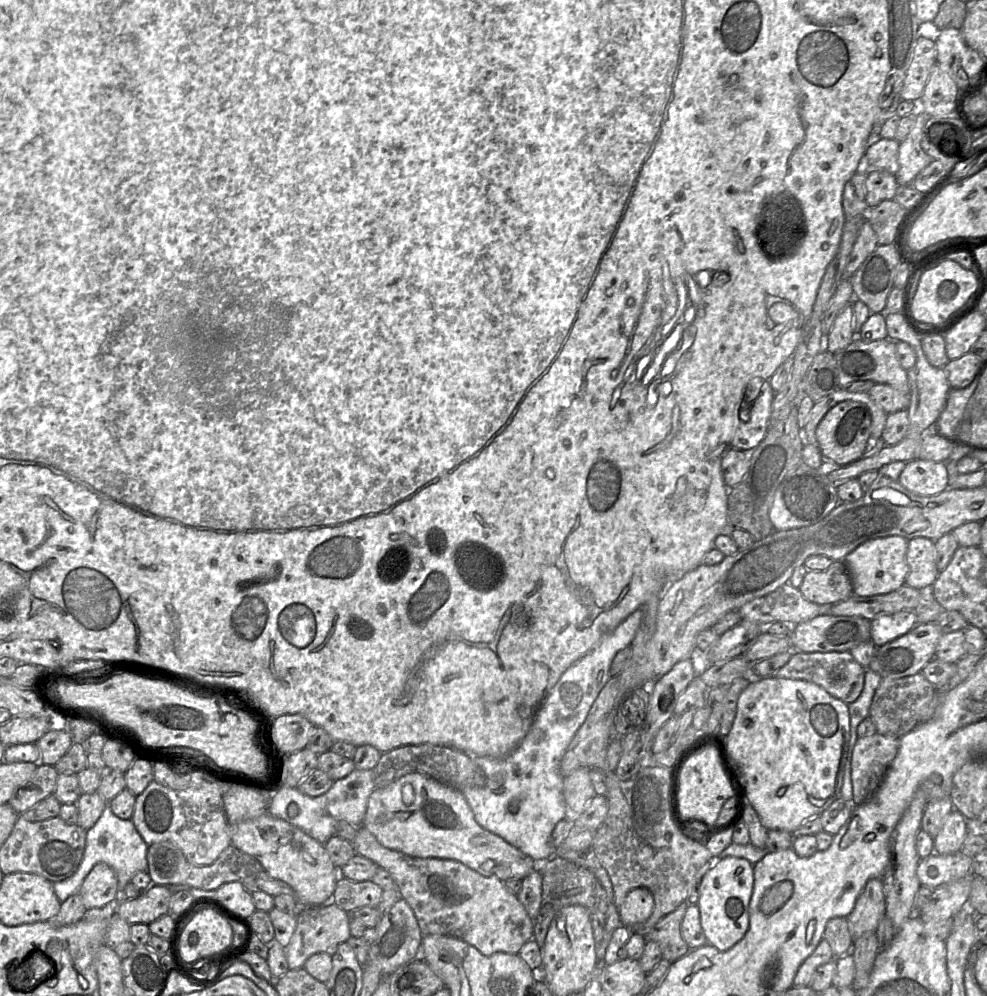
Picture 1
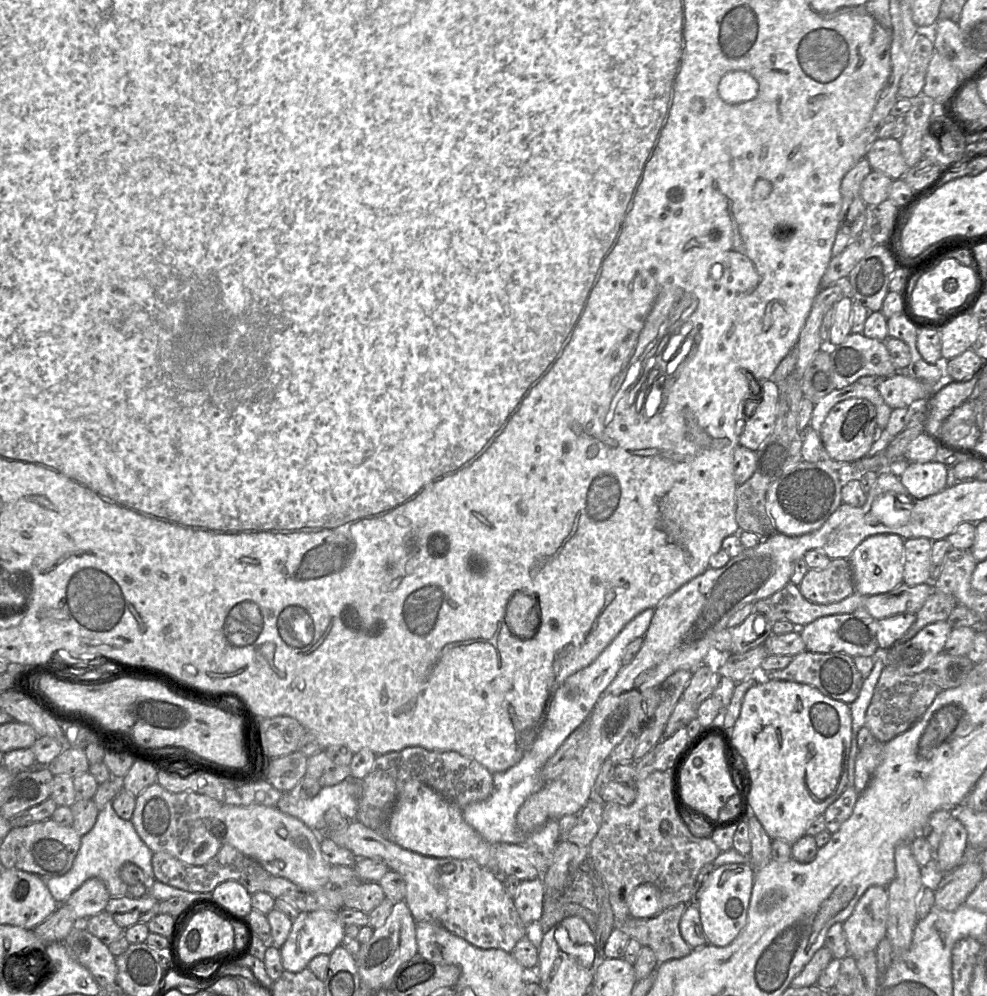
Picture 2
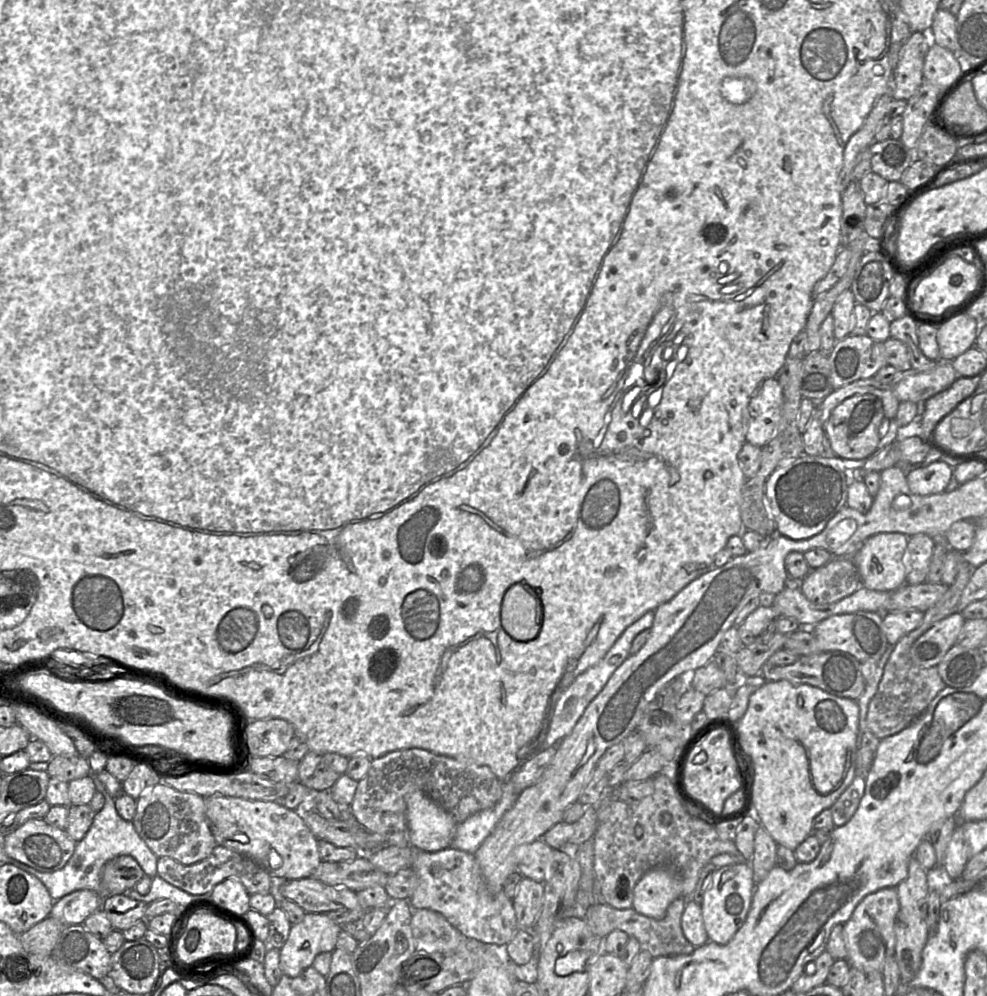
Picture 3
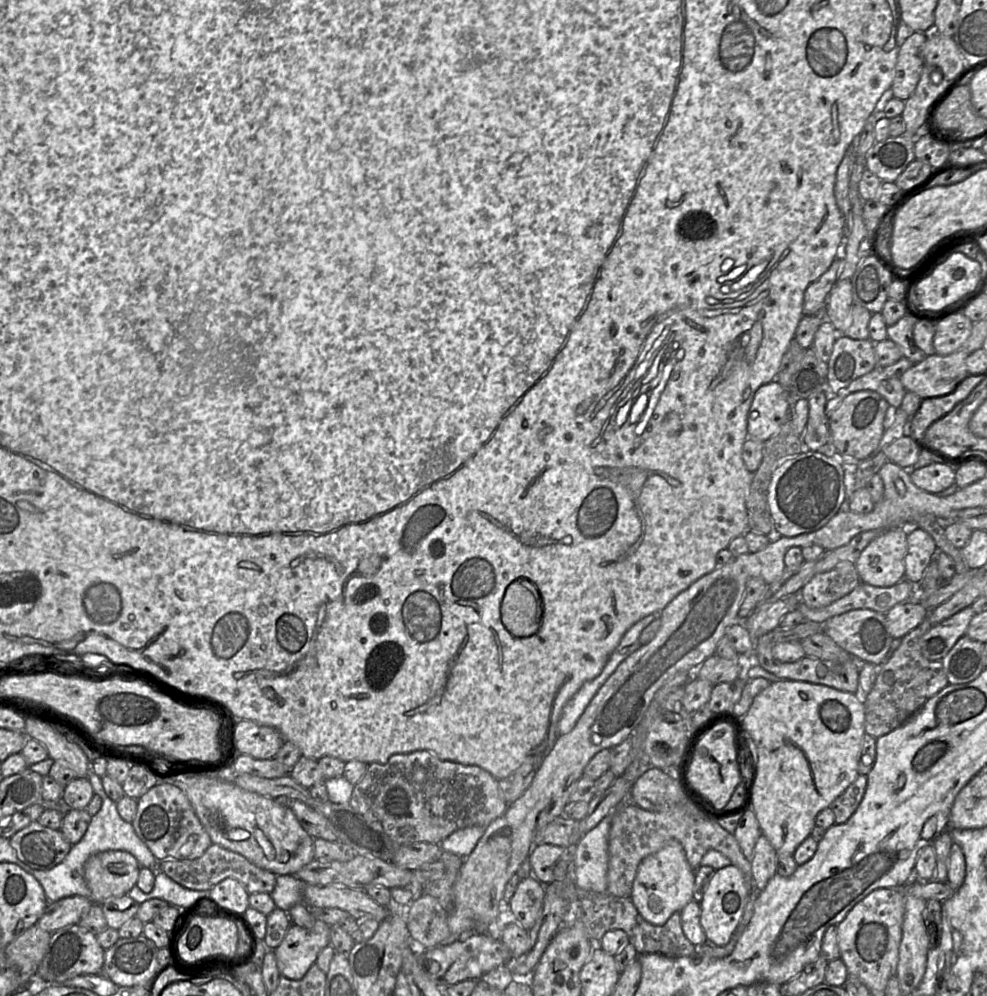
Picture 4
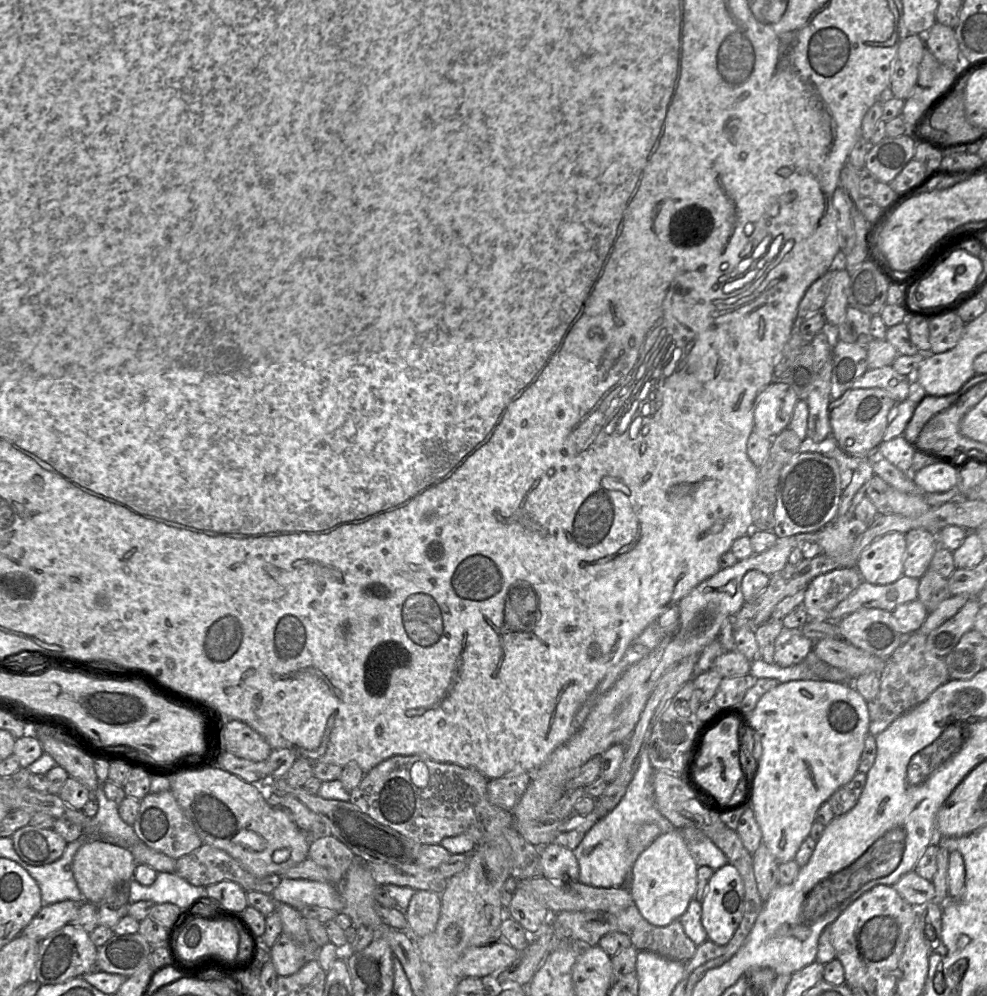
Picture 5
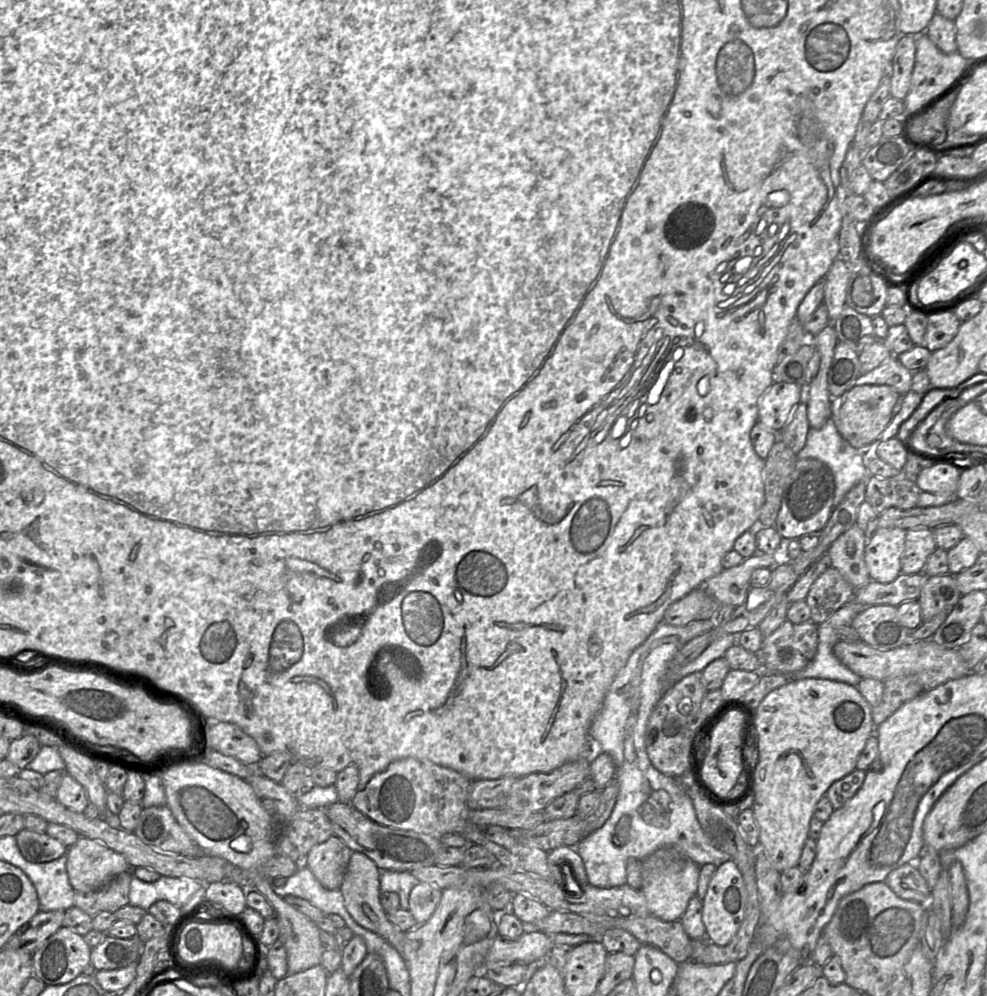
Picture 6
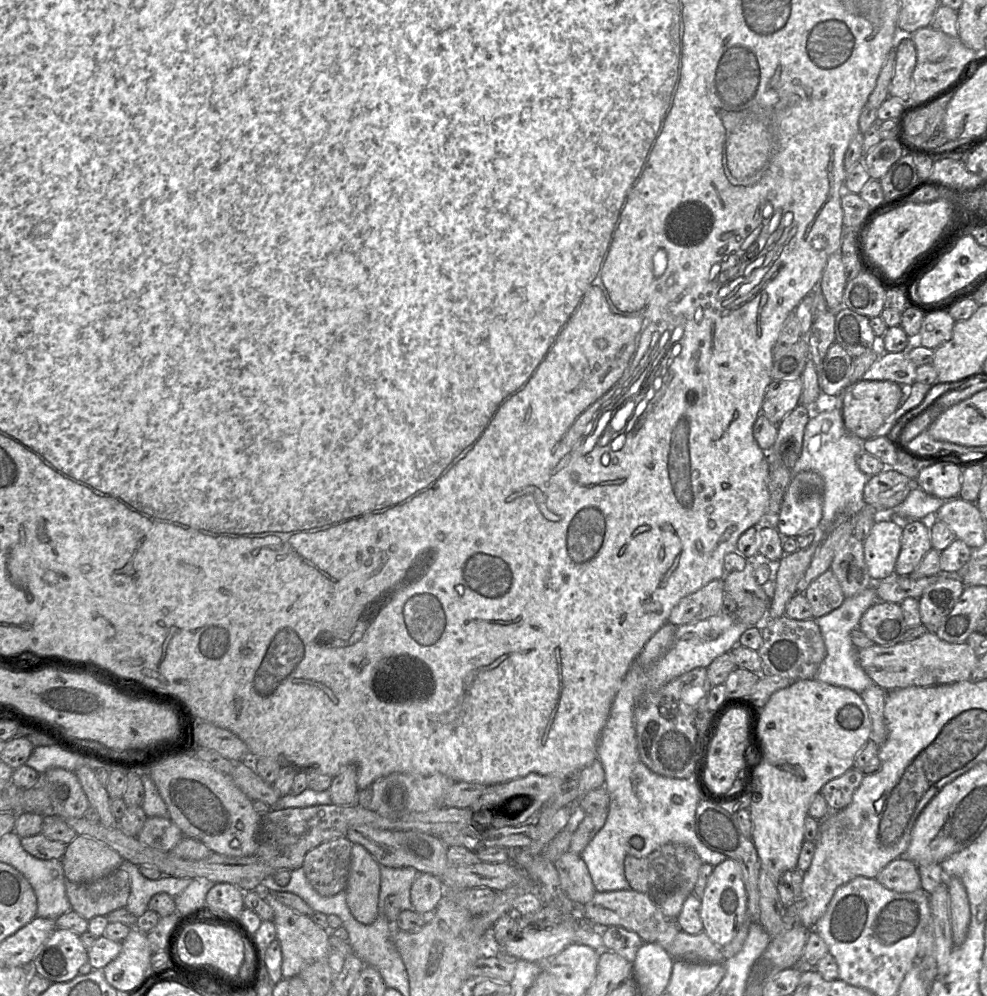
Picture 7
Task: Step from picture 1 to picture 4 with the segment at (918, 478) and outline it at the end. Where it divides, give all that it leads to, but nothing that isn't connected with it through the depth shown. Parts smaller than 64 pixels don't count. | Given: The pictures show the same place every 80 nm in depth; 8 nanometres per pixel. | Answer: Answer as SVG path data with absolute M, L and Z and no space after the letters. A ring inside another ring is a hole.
M939 462L909 471L913 484L929 493L938 494L955 483L955 469Z

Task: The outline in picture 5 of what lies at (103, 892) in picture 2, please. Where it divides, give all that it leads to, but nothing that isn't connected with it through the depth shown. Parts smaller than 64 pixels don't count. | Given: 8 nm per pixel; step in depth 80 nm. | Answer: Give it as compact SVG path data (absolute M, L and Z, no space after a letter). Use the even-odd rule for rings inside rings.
M65 900L43 905L20 935L42 941L51 933L69 924L76 917L81 903Z

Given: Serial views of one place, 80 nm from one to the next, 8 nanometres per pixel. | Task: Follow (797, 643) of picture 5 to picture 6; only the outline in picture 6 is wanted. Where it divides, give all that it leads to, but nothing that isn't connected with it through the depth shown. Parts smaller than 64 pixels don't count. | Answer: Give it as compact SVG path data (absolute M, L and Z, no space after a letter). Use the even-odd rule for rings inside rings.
M785 620L770 636L763 638L759 656L762 665L770 672L793 674L807 666L818 649L818 625L807 621L794 624Z

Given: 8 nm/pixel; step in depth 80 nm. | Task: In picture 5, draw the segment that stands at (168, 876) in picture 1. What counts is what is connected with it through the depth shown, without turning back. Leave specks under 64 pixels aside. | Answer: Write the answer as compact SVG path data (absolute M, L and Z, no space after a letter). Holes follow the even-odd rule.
M202 844L198 849L177 859L175 873L194 886L207 887L211 884L229 880L238 883L246 892L258 891L265 894L271 894L282 879L282 876L277 874L262 878L255 877L227 852L209 844Z

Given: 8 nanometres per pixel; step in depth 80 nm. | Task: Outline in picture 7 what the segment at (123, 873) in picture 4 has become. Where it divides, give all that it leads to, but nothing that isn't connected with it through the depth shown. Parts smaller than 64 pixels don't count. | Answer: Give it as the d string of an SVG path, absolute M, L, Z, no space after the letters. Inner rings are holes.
M77 835L61 858L65 878L68 881L90 882L120 868L121 855L106 843L94 837Z

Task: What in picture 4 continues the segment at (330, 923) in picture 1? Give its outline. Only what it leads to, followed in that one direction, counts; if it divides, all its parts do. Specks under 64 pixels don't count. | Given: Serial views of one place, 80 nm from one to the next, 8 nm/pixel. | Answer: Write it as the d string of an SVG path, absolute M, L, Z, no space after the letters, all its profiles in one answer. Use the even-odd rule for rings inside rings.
M316 920L309 929L291 924L281 944L273 950L280 975L291 980L303 978L316 963L319 952L330 945L330 932L331 926L321 920Z

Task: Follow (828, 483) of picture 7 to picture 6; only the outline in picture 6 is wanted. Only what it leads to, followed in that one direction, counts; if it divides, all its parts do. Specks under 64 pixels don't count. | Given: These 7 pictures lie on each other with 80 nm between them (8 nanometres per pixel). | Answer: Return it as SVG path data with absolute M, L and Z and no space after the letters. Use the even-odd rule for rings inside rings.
M828 419L820 429L809 428L806 444L797 454L799 459L818 459L825 463L832 471L835 483L833 508L843 500L845 495L856 484L860 481L867 481L869 476L871 476L866 468L867 457L864 456L863 452L853 448L841 437L832 419Z

